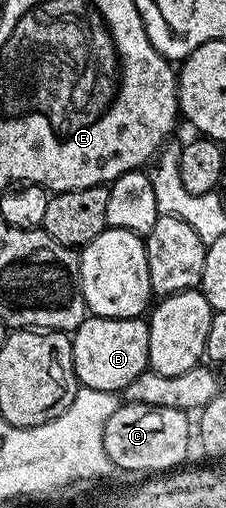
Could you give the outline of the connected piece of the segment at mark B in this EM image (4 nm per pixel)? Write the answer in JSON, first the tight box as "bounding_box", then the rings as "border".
{"bounding_box":[71,317,150,392],"border":[[[85,317],[77,330],[71,331],[74,352],[74,372],[80,386],[98,388],[102,392],[123,392],[142,372],[149,369],[150,332],[143,317],[98,318]]]}

